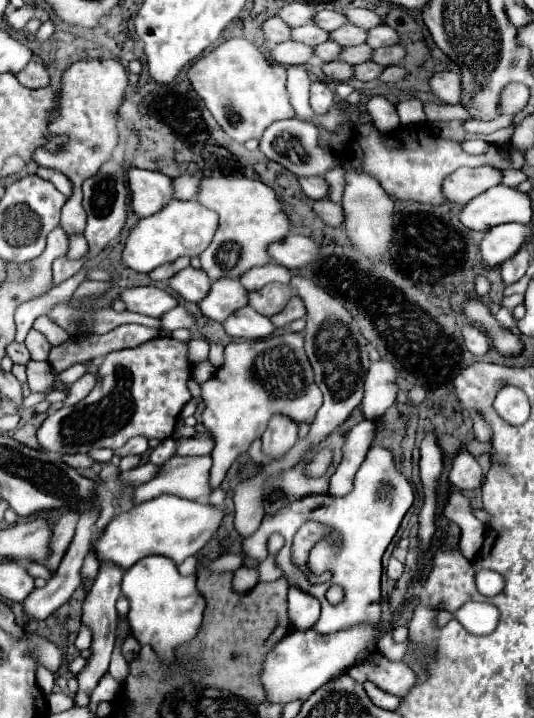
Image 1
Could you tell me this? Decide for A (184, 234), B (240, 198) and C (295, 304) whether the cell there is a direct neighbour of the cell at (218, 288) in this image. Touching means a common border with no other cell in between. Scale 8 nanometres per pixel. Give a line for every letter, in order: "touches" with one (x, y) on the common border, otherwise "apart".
A: apart
B: touches (225, 277)
C: apart

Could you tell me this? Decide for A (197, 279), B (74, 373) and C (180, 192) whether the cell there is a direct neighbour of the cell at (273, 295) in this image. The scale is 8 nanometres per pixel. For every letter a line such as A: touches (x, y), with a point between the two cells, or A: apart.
A: apart
B: apart
C: apart

